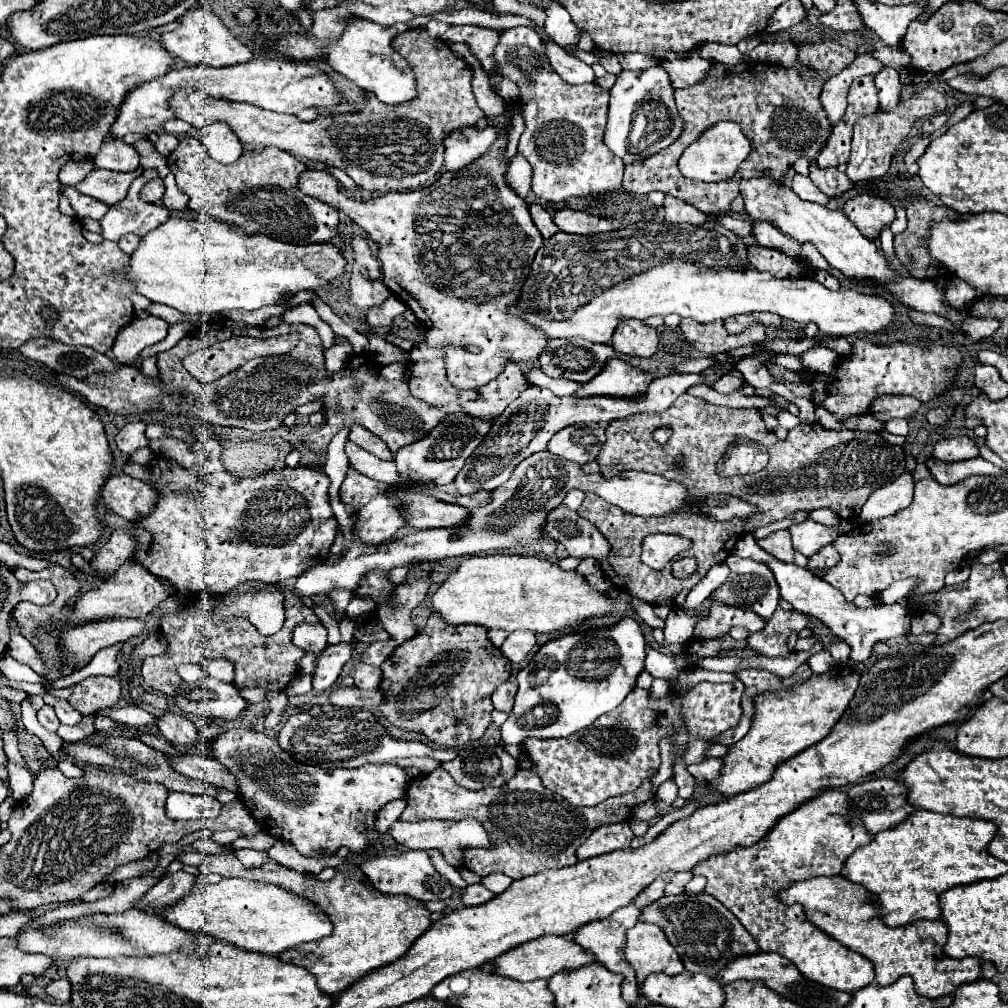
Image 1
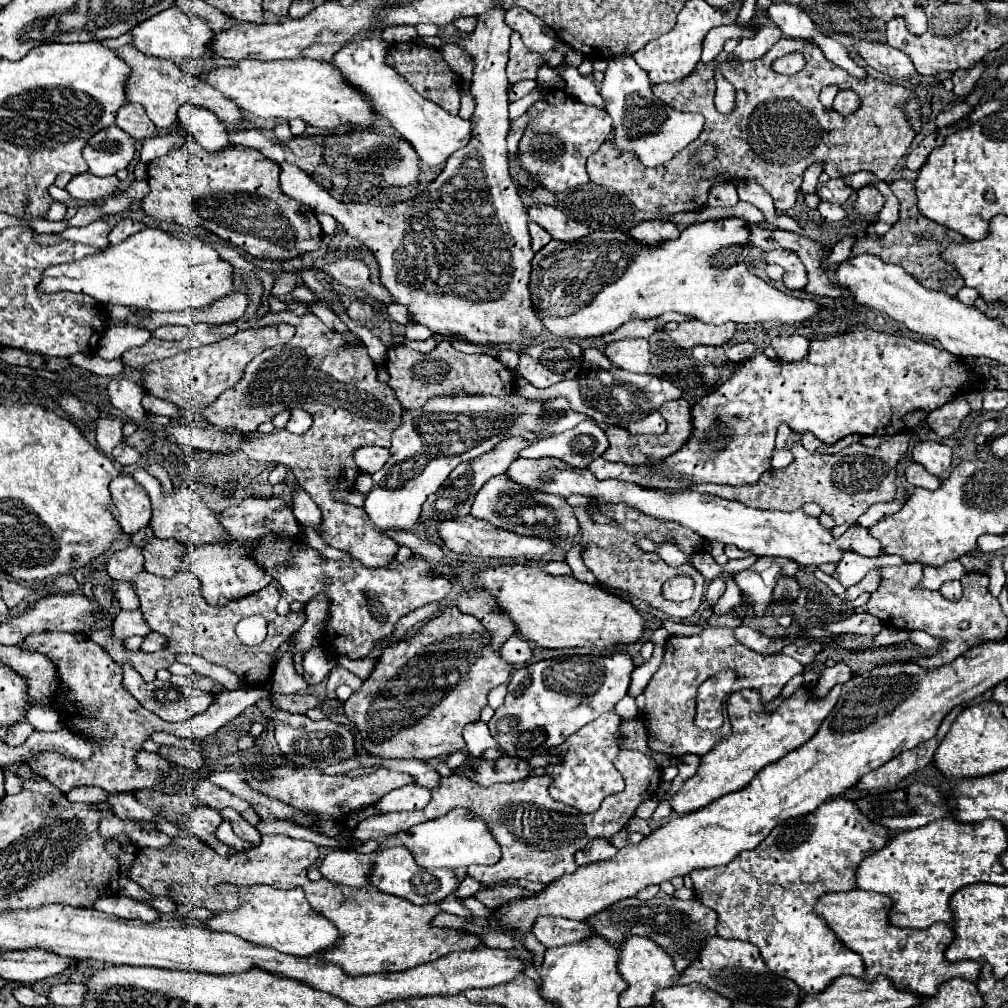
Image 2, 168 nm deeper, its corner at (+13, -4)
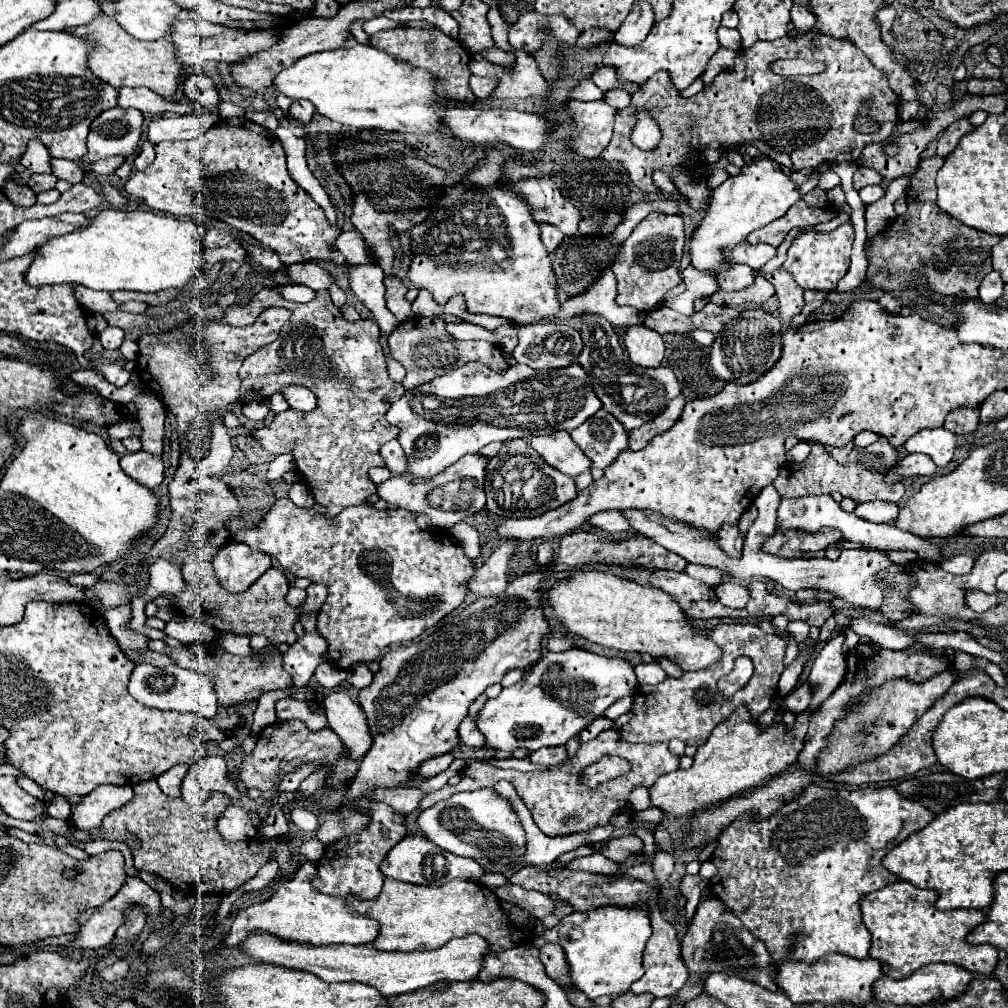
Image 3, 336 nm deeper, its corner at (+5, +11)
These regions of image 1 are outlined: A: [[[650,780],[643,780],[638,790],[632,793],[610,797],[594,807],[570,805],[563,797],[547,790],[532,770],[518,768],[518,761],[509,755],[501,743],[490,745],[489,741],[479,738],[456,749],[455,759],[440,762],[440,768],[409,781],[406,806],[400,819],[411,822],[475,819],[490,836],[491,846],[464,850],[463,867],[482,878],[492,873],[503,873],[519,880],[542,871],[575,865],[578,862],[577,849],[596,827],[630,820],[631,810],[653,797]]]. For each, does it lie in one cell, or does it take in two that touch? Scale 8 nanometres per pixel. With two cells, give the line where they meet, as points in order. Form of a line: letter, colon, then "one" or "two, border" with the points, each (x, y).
A: two, border (439, 768), (444, 770), (456, 783), (473, 790), (487, 786), (500, 786), (518, 768)

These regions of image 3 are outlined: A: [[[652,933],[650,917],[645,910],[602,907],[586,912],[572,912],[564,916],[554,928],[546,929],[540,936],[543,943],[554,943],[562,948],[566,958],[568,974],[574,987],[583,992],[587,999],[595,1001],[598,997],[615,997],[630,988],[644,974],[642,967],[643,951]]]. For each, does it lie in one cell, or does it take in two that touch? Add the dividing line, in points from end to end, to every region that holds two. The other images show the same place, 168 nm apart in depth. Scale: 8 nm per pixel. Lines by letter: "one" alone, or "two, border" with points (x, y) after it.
A: one

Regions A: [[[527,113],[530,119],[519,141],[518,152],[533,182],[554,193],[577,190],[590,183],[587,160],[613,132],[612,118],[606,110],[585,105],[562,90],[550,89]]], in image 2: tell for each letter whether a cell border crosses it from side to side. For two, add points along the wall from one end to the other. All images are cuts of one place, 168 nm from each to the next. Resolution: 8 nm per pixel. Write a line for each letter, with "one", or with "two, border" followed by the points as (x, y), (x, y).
A: one

